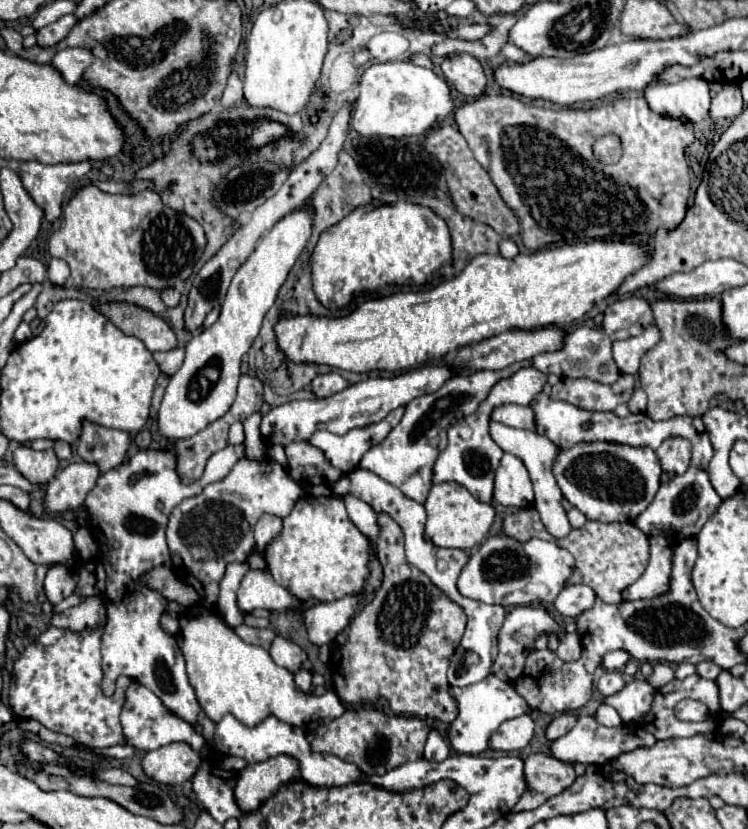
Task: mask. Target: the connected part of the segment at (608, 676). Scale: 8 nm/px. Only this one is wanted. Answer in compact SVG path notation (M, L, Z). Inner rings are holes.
M605 672L597 682L597 690L603 696L611 696L611 694L619 692L623 686L625 686L625 680L623 680L623 676L619 672Z

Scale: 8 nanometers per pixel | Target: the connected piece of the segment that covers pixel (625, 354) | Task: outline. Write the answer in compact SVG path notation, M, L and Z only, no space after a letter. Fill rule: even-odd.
M651 326L651 328L645 328L645 332L641 336L613 342L613 358L619 366L619 370L627 372L627 374L635 374L639 370L639 362L641 362L643 354L647 350L651 350L659 340L661 340L659 328Z

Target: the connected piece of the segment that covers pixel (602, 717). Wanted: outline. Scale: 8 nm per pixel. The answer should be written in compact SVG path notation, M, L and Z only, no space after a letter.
M601 704L601 706L597 708L595 718L597 718L597 722L603 724L603 726L621 726L621 724L623 724L623 722L621 722L621 716L617 714L617 710L615 710L613 706L609 706L609 704Z

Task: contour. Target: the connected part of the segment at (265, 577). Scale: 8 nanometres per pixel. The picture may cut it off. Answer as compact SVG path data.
M261 568L261 570L249 570L245 574L241 588L237 592L237 604L241 612L249 614L255 608L265 610L299 608L301 600L293 596L287 588L277 584L269 568Z

